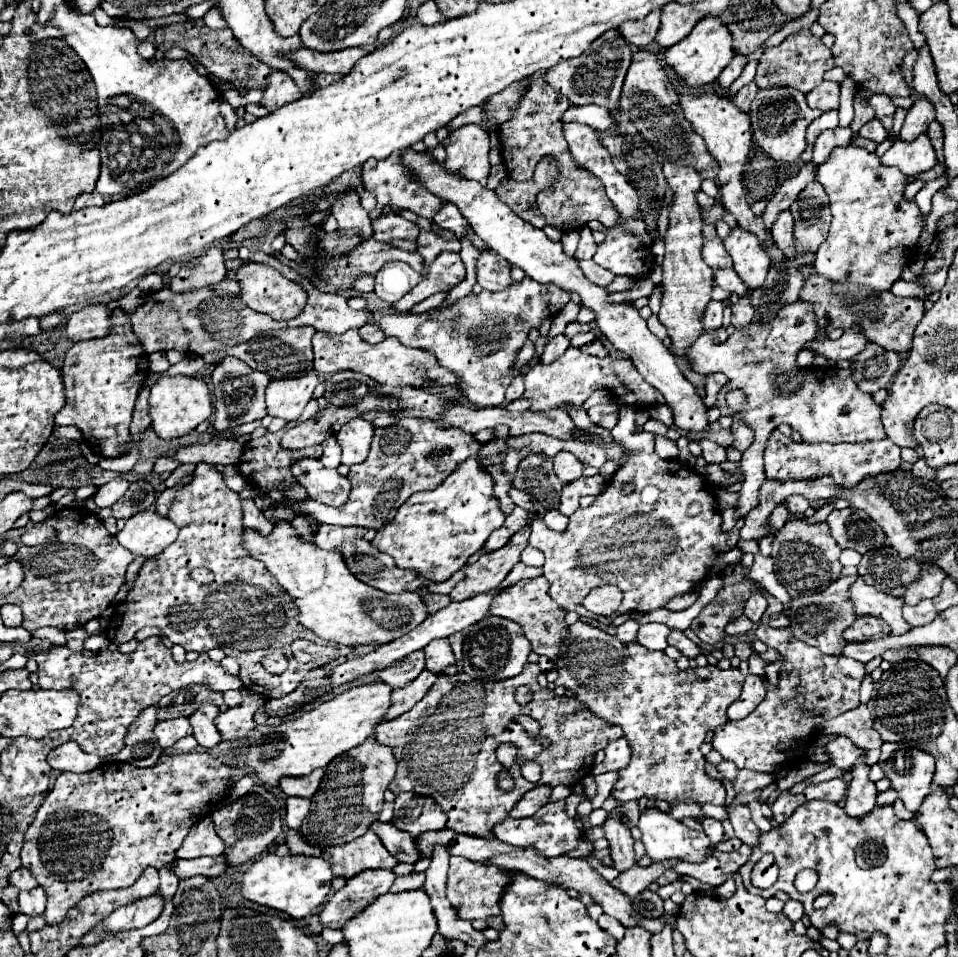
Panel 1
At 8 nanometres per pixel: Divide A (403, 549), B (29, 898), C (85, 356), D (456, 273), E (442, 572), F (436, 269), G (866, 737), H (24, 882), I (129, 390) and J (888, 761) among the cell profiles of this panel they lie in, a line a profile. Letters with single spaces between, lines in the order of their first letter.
A E
B
C I
D F
G
H
J

